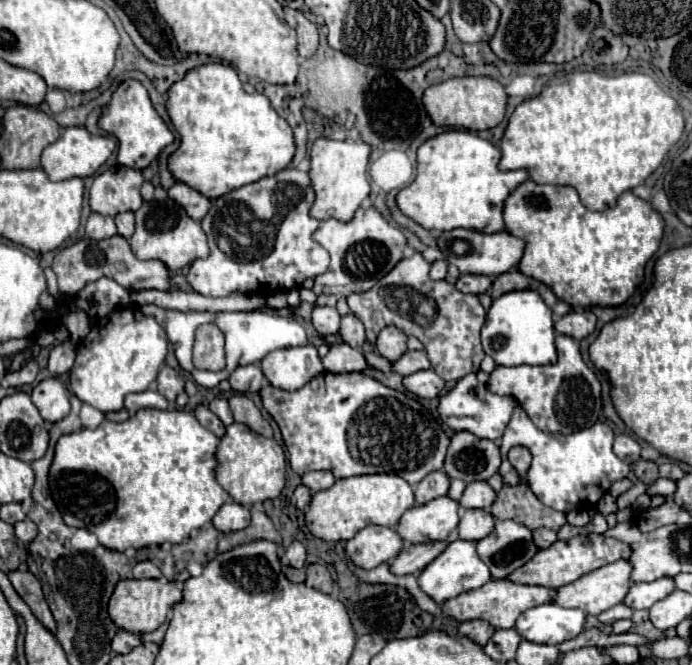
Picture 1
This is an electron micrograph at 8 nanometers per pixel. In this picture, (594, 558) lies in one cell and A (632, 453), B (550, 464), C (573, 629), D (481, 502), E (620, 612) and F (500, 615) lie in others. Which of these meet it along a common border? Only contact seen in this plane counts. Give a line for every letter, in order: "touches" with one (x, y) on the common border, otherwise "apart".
A: apart
B: apart
C: apart
D: apart
E: apart
F: touches (528, 584)

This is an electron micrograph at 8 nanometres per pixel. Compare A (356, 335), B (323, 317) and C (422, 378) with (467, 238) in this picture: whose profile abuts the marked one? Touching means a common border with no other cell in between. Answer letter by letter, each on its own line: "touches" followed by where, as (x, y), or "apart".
A: apart
B: apart
C: apart

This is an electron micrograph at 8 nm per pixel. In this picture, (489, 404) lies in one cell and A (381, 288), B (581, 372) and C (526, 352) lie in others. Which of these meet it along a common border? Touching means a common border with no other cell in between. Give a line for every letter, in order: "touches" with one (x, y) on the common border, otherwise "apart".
A: touches (466, 374)
B: touches (498, 394)
C: apart

